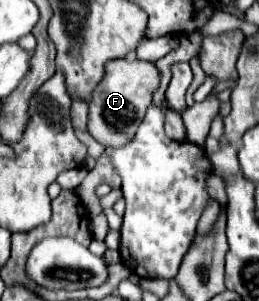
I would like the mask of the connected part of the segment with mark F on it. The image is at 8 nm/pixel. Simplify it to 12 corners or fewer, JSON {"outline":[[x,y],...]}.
{"outline":[[108,61],[88,99],[88,133],[132,139],[158,79],[150,61]]}

